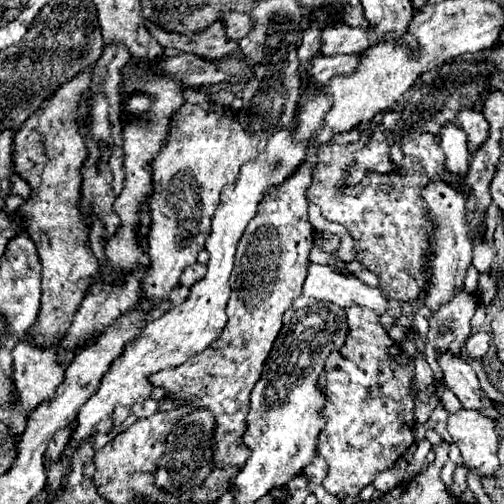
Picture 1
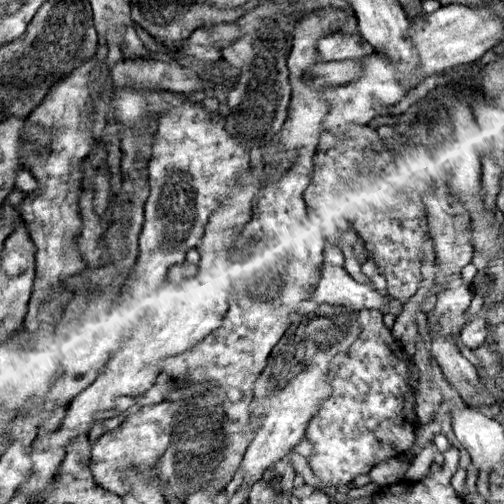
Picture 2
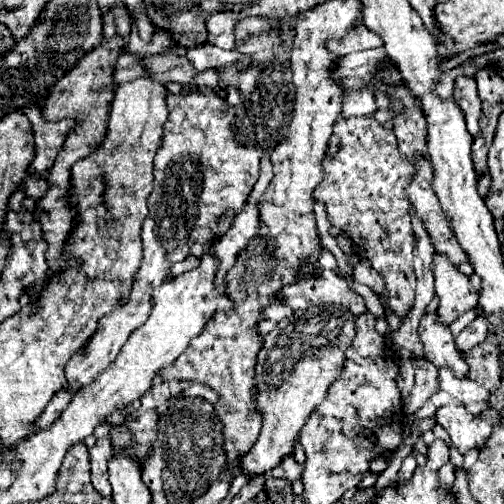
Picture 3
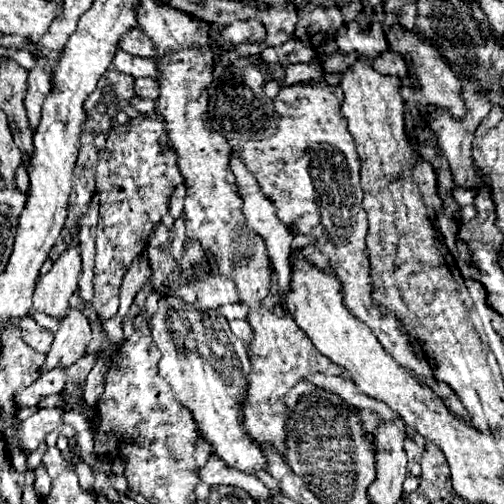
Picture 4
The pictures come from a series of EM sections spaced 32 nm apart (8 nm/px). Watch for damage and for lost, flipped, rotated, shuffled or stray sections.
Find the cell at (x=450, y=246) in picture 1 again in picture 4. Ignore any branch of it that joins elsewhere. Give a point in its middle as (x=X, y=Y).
(x=83, y=170)

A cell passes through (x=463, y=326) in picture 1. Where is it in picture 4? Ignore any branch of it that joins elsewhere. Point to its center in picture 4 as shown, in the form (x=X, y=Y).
(x=52, y=293)

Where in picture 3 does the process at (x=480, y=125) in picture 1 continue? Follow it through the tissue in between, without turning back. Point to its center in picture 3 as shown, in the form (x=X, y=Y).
(x=465, y=90)

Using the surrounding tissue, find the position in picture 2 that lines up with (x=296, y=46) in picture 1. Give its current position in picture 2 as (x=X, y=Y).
(x=286, y=54)

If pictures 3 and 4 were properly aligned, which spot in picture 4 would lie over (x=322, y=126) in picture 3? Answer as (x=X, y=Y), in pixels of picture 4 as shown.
(x=176, y=123)

